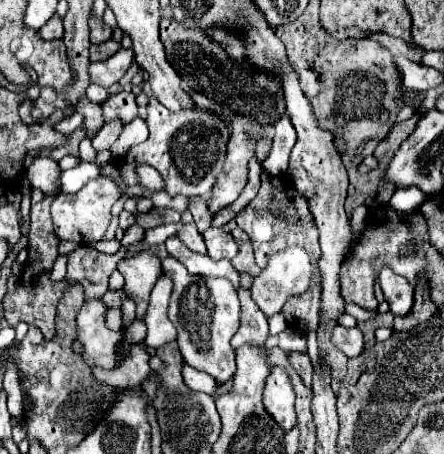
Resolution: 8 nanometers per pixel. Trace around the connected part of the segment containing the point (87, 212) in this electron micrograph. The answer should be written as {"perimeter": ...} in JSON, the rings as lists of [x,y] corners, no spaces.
{"perimeter":[[[98,176],[98,178],[90,180],[76,194],[60,192],[60,196],[52,204],[52,220],[54,220],[56,234],[62,240],[72,240],[72,242],[78,242],[78,244],[102,240],[104,232],[106,232],[106,228],[108,228],[108,224],[112,220],[110,210],[112,210],[114,202],[118,198],[120,198],[118,186],[110,178],[104,178],[104,176]]]}

